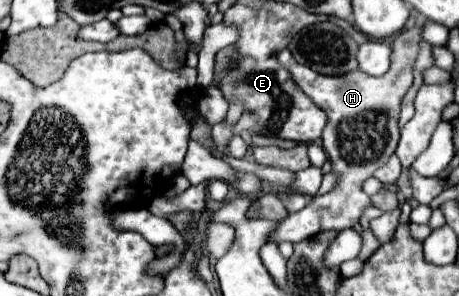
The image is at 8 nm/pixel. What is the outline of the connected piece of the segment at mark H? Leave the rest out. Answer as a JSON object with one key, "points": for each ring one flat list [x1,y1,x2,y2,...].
{"points":[[421,23,413,29,403,31,399,37,393,39,393,55,391,55,391,69,381,77,369,77,363,71,351,71,343,77,323,77,313,69,293,63,287,67,295,85,311,97,311,101,327,113,327,125,323,131,323,149,333,165,333,173,339,177,333,191,327,195,315,197,305,209,299,213,291,213,279,229,271,235,271,241,281,243,297,243,315,233,327,229,347,229,359,221,359,213,371,205,369,195,363,193,365,177,373,175,379,167,383,167,389,157,395,153,399,143,399,105,403,95,409,91,413,83,413,63,417,59,421,41]]}

